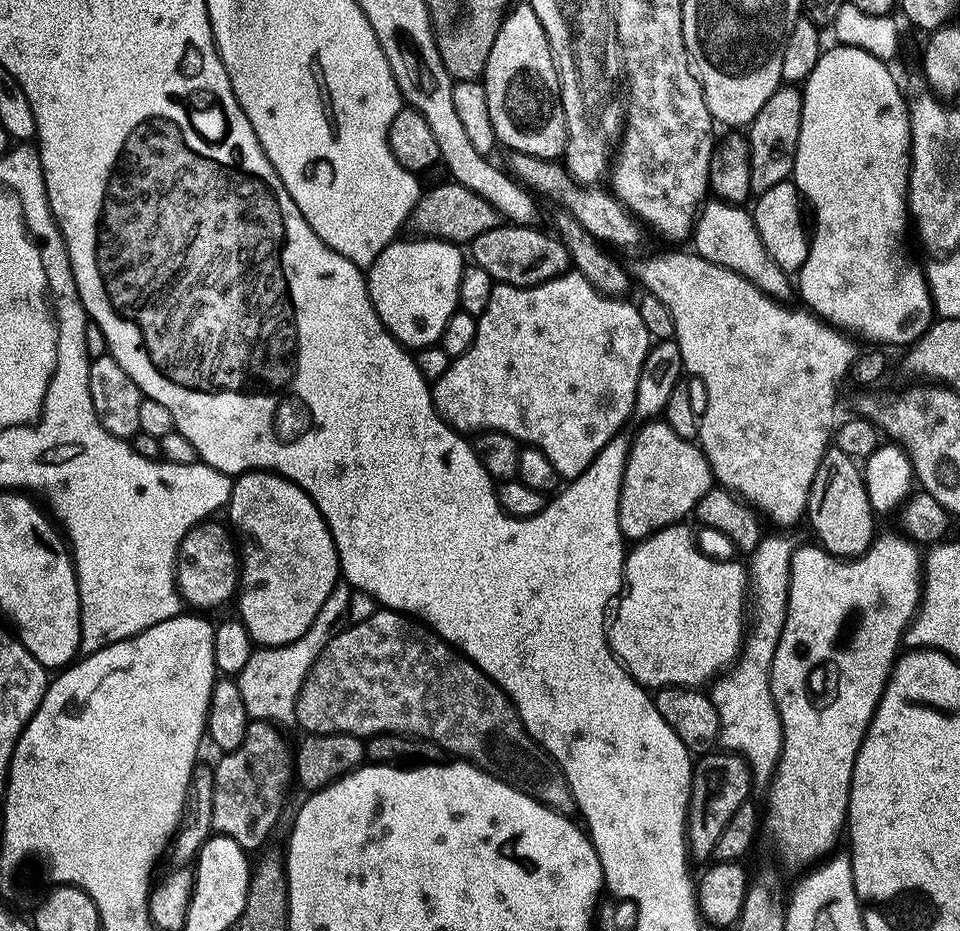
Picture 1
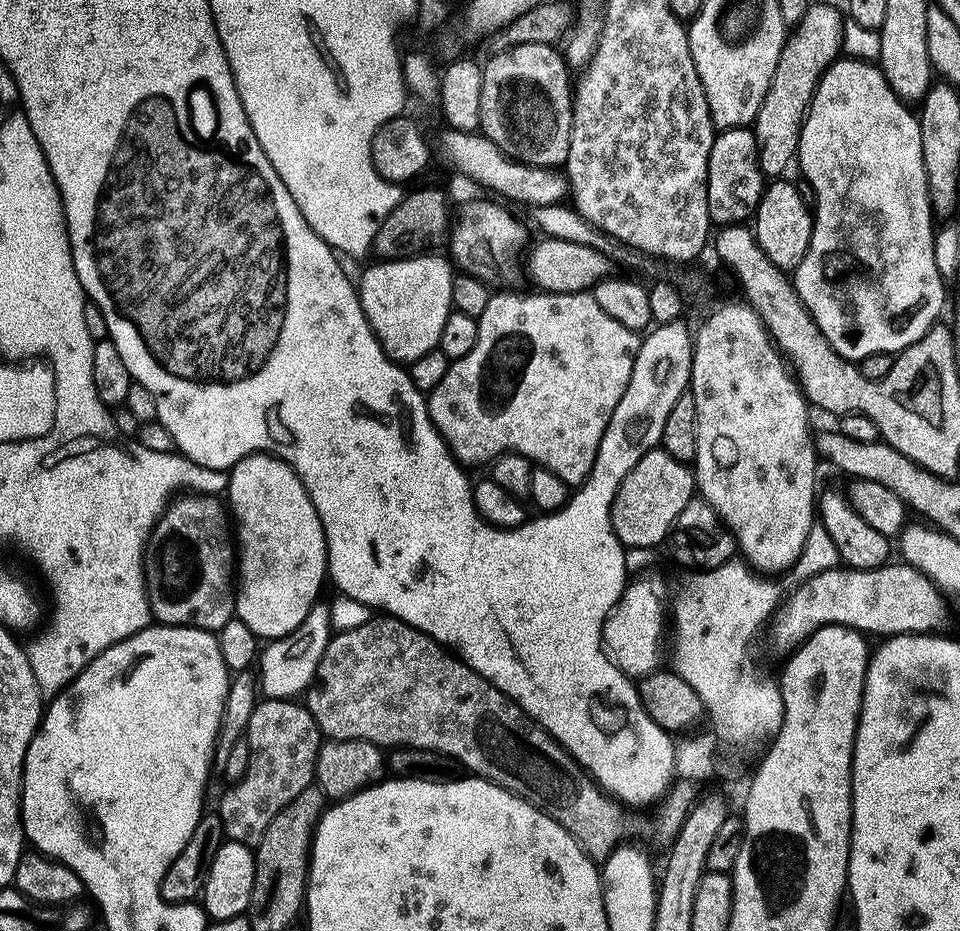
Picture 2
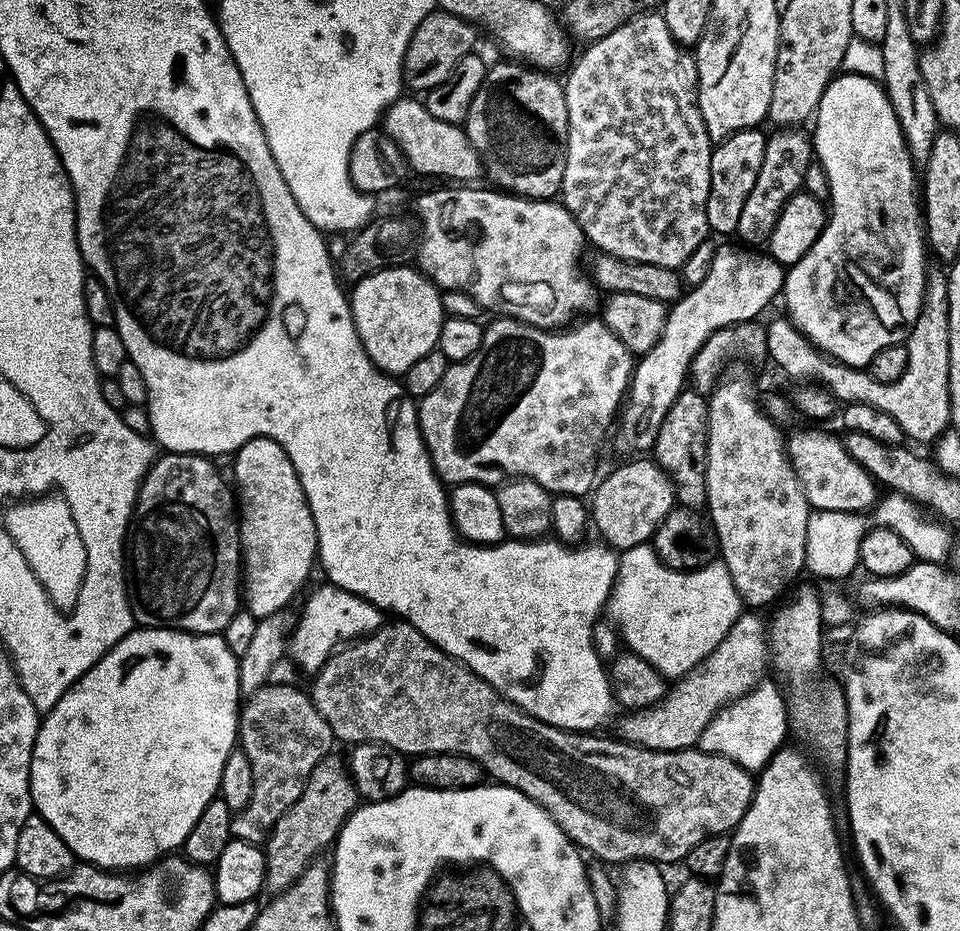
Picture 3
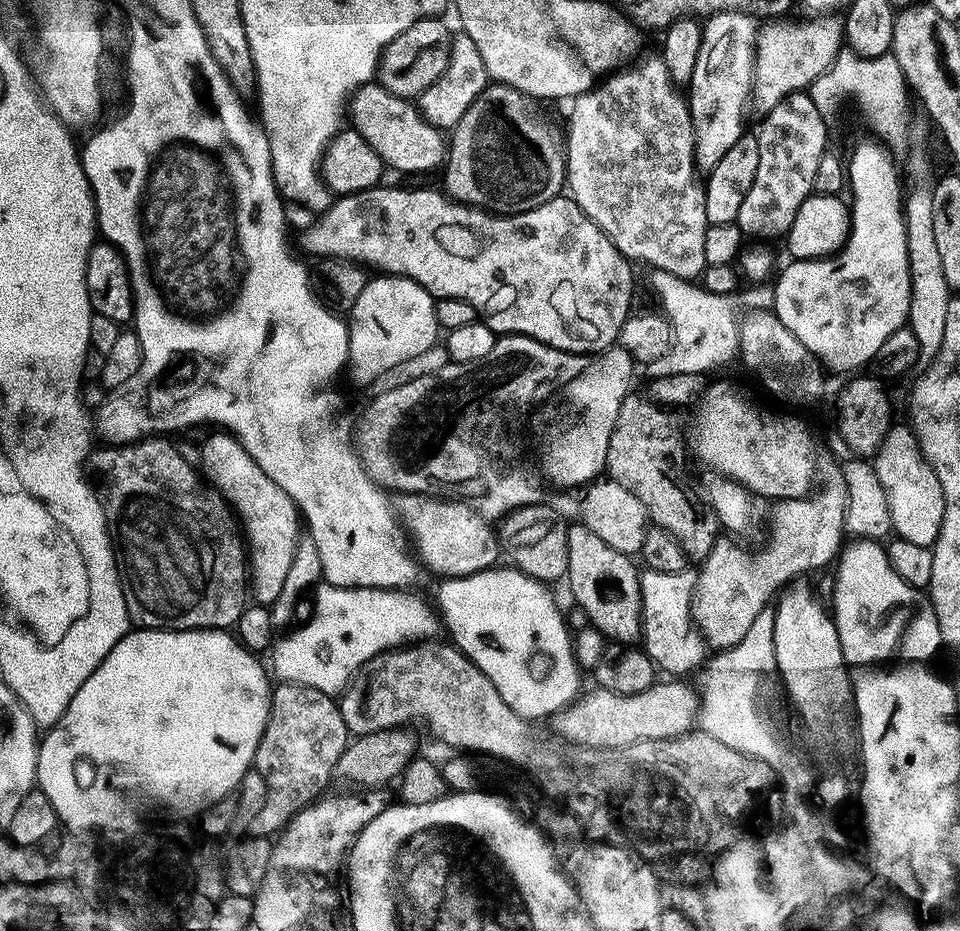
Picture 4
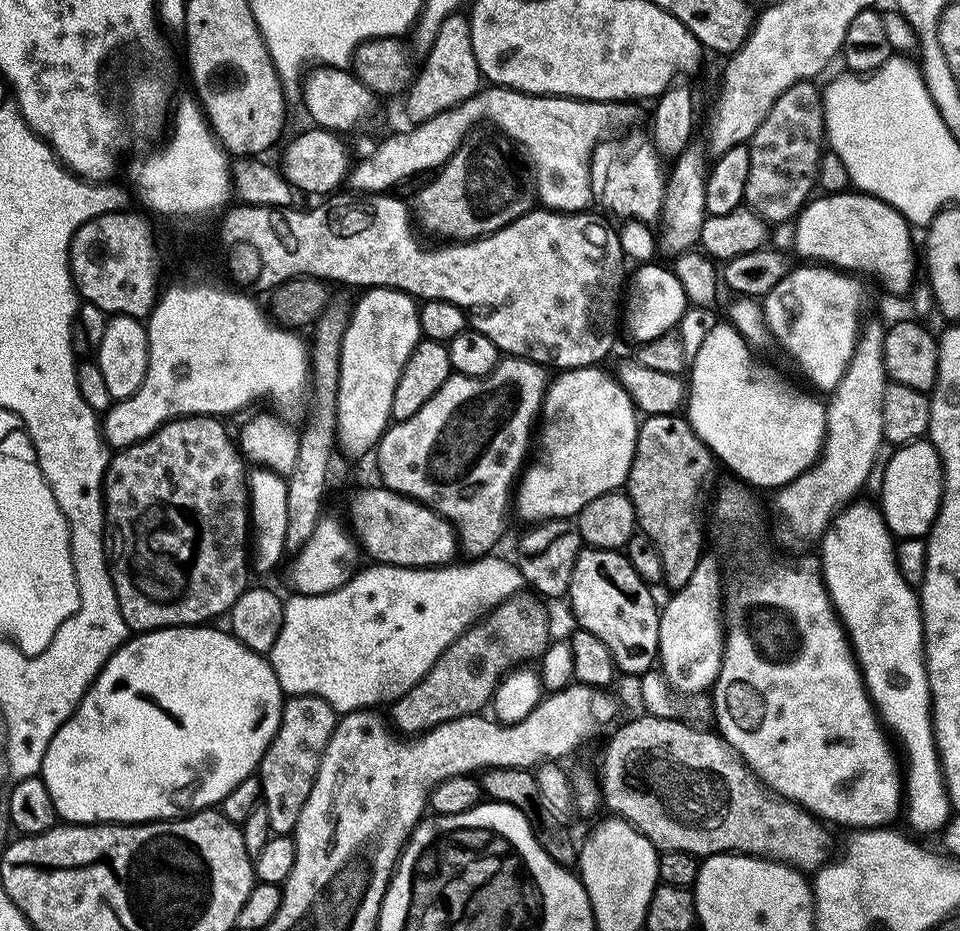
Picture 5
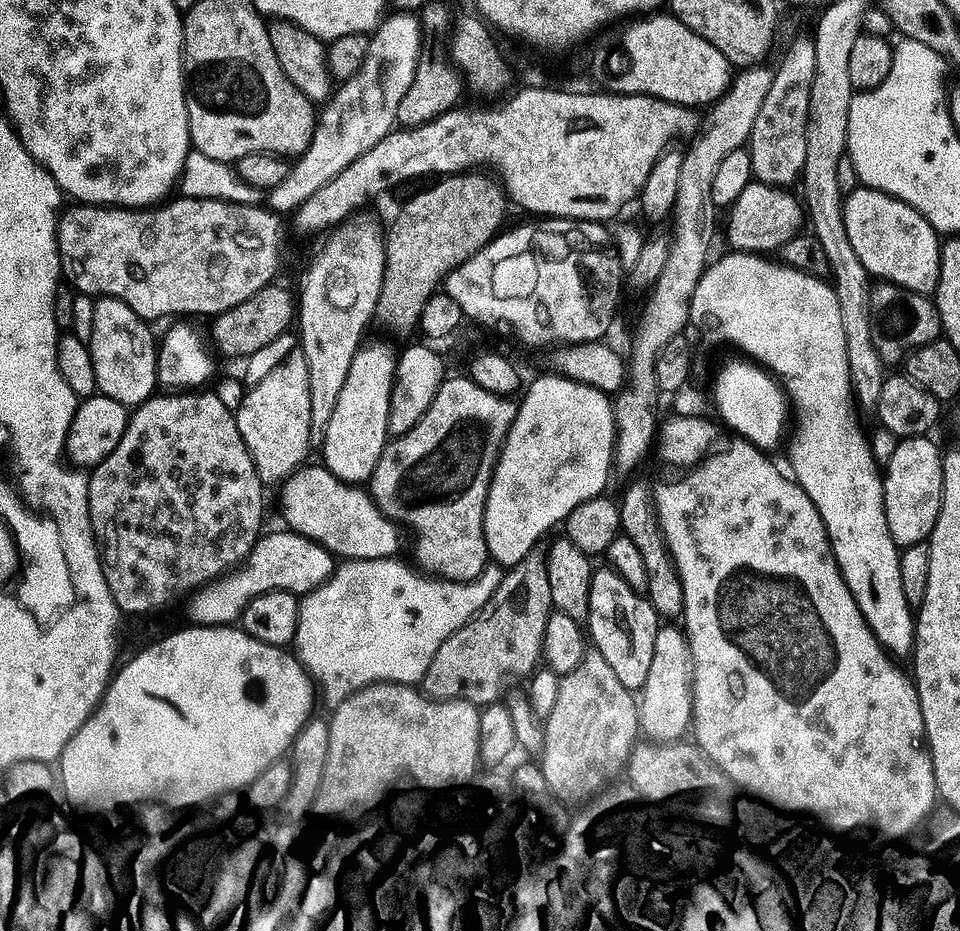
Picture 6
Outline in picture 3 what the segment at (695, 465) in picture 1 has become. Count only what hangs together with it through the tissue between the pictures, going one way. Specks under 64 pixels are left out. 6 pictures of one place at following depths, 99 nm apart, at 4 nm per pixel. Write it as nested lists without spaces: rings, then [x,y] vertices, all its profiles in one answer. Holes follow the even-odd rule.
[[[632,458],[629,464],[621,466],[617,472],[612,472],[599,481],[598,487],[590,500],[590,520],[600,531],[599,539],[607,547],[617,553],[624,553],[632,547],[642,546],[649,543],[655,537],[656,531],[666,522],[666,518],[678,507],[676,499],[676,485],[673,484],[671,476],[667,476],[655,459]]]

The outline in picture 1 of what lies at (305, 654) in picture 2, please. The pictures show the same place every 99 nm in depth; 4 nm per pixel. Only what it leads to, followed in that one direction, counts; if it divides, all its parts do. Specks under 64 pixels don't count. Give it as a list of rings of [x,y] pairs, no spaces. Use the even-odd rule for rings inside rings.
[[[345,581],[336,584],[326,605],[315,619],[310,628],[298,642],[282,648],[260,648],[252,655],[246,670],[238,677],[238,683],[249,717],[253,721],[264,720],[279,727],[295,727],[297,700],[300,697],[302,686],[313,669],[314,663],[321,657],[322,650],[328,642],[347,625],[349,621],[349,604],[352,601],[353,589]]]

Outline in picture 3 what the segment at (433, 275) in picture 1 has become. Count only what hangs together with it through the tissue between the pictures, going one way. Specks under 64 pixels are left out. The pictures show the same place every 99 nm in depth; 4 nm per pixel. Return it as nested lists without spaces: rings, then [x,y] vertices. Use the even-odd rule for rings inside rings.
[[[410,266],[376,272],[350,292],[352,317],[366,354],[382,372],[403,378],[414,362],[437,351],[445,322],[442,292],[422,272]]]

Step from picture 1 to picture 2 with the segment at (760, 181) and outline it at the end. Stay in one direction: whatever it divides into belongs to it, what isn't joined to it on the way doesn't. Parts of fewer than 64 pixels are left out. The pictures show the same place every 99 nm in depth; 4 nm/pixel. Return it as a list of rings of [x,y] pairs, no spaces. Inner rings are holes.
[[[809,7],[801,24],[795,25],[789,35],[774,82],[756,115],[754,131],[758,142],[760,165],[765,177],[780,178],[788,167],[797,163],[800,155],[800,139],[812,100],[828,69],[841,59],[844,50],[845,17],[836,8]]]

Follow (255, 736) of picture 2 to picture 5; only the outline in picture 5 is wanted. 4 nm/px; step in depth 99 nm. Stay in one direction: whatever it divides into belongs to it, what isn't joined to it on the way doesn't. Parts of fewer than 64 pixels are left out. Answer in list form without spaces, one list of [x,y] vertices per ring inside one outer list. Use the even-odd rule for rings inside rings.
[[[293,696],[285,703],[282,726],[258,769],[262,807],[270,814],[273,837],[291,837],[303,810],[313,803],[318,770],[337,723],[338,713],[317,696]]]

